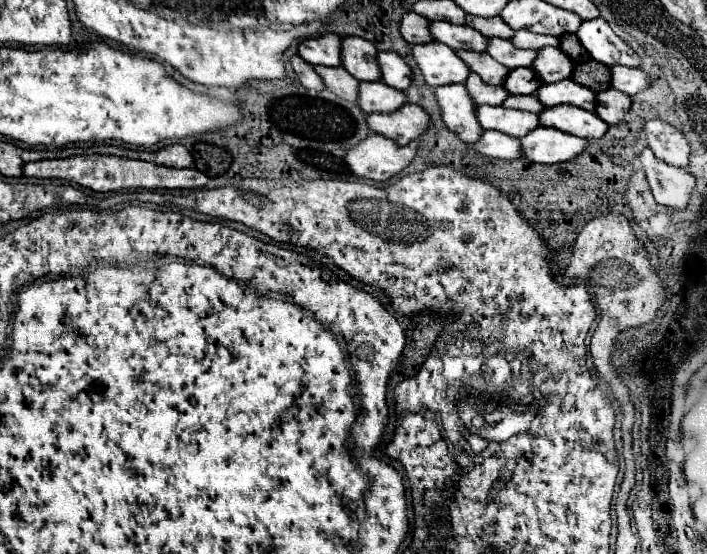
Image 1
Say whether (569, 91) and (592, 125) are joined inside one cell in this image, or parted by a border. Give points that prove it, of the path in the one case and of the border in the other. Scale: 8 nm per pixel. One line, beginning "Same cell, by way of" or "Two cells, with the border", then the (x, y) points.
Two cells, with the border (547, 107), (571, 104), (572, 106), (578, 106), (578, 108), (584, 108), (584, 110), (595, 112)

